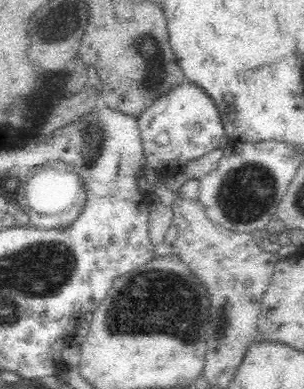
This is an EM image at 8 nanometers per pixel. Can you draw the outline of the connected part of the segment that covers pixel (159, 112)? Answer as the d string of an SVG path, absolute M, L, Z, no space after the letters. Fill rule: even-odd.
M183 79L183 83L175 83L167 91L160 92L139 111L138 120L149 167L167 175L183 171L188 161L220 147L226 133L218 104L205 87L191 79Z

